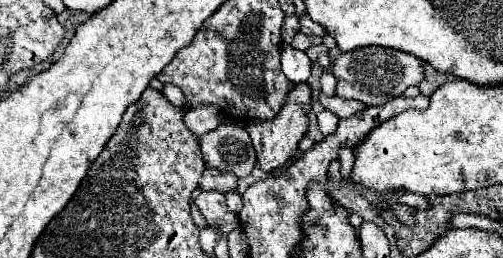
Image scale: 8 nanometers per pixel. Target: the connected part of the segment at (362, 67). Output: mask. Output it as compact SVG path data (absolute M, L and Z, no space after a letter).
M361 47L357 51L341 53L333 61L333 75L337 79L335 95L341 99L357 99L365 105L383 105L393 97L405 93L407 87L419 85L423 79L423 61L413 59L413 55L385 49L385 47Z

